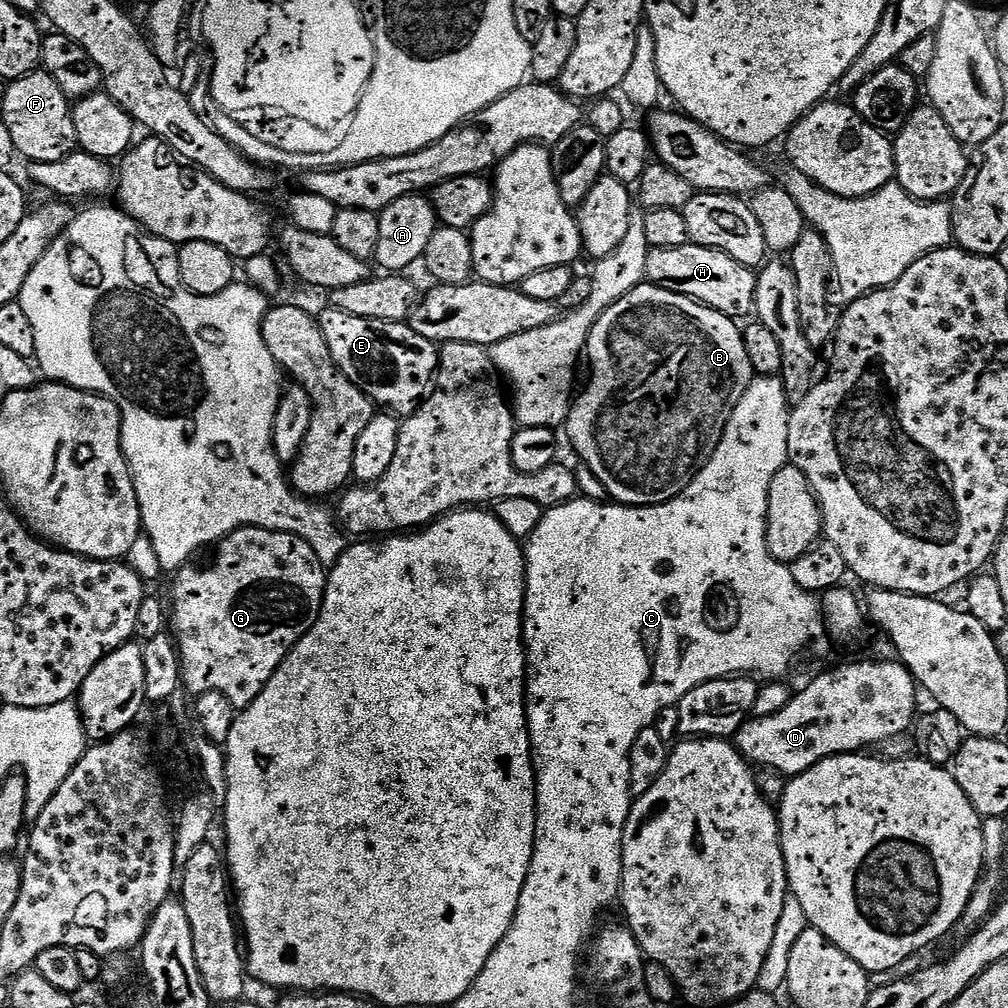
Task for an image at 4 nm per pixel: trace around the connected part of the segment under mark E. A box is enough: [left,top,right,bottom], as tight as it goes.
[318,308,440,410]

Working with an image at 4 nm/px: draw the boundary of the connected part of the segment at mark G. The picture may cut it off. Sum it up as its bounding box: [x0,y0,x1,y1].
[174,528,326,710]

